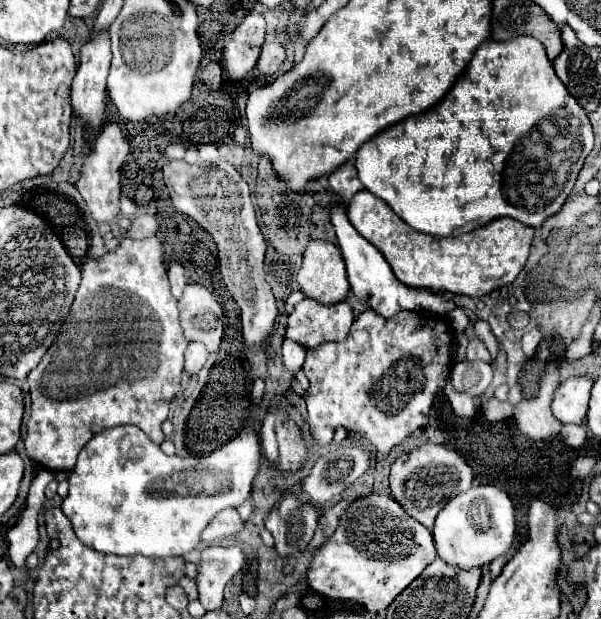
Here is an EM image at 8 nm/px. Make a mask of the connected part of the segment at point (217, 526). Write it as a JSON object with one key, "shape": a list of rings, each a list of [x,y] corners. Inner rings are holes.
{"shape":[[[226,508],[218,516],[214,516],[214,520],[206,526],[206,530],[202,532],[202,540],[214,542],[218,538],[238,534],[242,528],[244,528],[244,520],[238,516],[236,508]]]}

